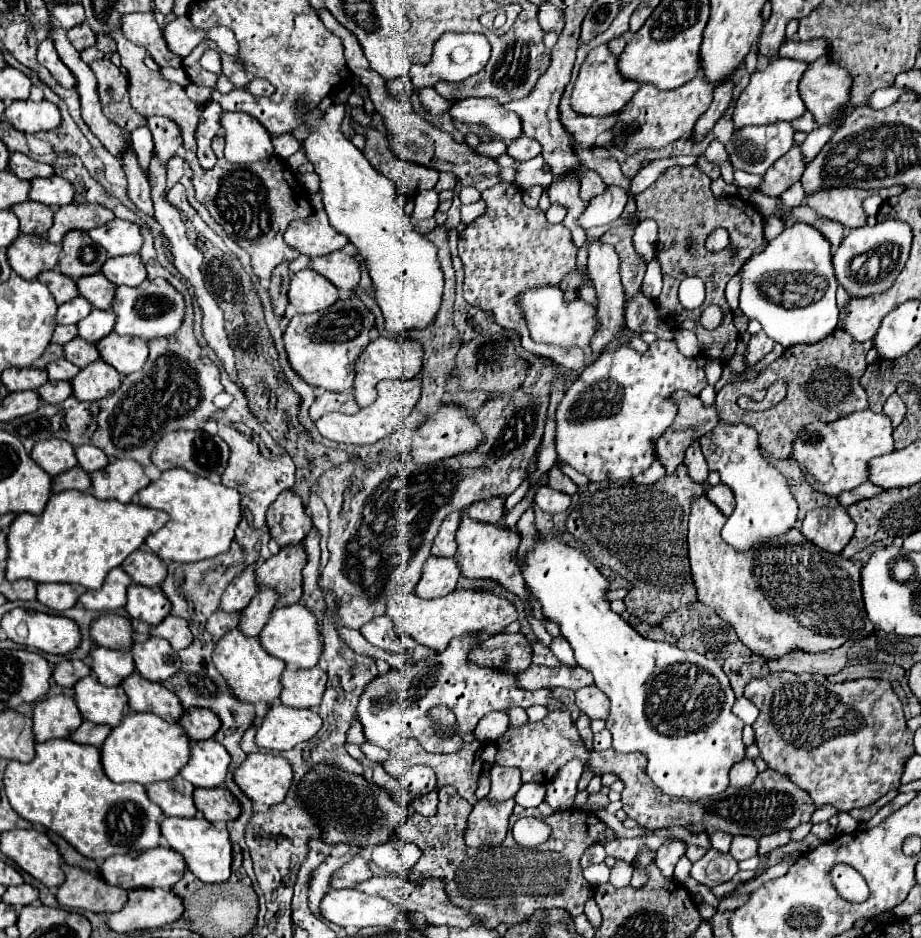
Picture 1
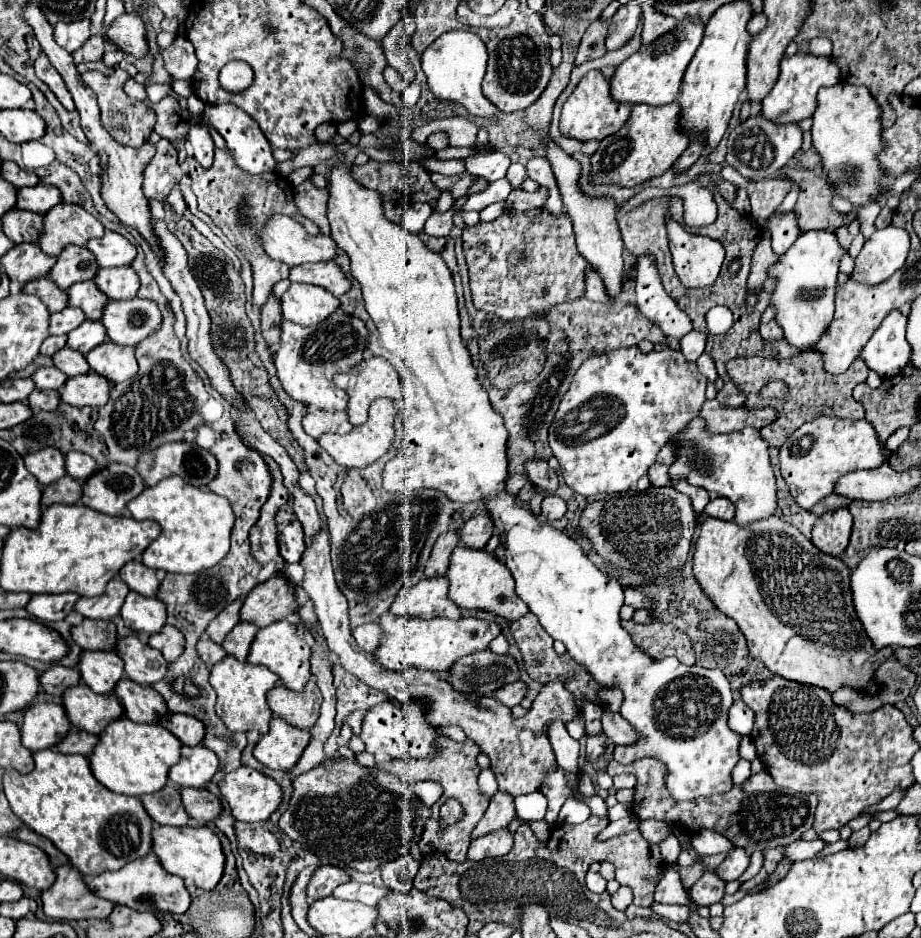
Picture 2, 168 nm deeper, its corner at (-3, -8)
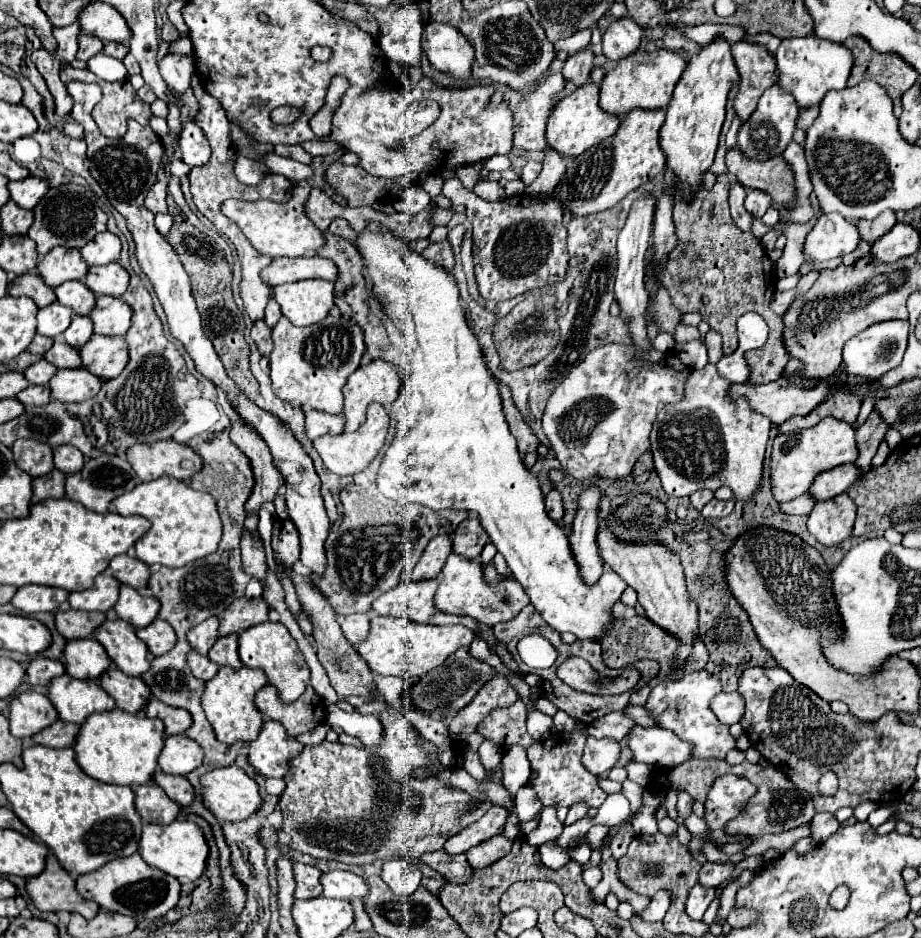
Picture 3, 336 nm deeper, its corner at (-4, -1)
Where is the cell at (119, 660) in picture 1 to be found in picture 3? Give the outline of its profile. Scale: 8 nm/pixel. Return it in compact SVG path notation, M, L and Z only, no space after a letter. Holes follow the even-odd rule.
M94 638L70 640L64 646L64 668L72 678L96 680L110 664L106 650ZM84 674L88 678L82 678Z

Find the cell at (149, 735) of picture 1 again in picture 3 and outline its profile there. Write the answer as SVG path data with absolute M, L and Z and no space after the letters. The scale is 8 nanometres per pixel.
M122 710L94 712L80 726L80 736L76 738L74 752L78 766L100 782L108 784L146 784L152 780L156 770L156 758L164 746L164 724L158 718L148 718L144 714L128 714Z

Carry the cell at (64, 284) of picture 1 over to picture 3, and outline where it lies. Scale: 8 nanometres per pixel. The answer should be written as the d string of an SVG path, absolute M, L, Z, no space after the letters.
M28 272L28 274L16 276L8 284L8 294L10 296L28 296L36 302L38 308L44 308L44 306L56 302L54 290L44 284L44 280L40 278L38 272Z

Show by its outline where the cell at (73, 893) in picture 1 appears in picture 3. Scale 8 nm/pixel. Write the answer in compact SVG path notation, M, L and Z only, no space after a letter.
M46 856L46 866L42 874L26 878L26 892L34 906L42 912L78 912L84 918L94 918L98 914L98 904L84 900L74 886L74 878L64 872L56 856Z

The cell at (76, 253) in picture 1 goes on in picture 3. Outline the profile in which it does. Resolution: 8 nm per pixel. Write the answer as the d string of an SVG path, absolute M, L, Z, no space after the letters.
M56 246L56 248L52 248L52 252L48 252L44 258L40 258L38 272L50 288L56 288L68 280L82 282L88 272L88 264L84 264L80 250Z

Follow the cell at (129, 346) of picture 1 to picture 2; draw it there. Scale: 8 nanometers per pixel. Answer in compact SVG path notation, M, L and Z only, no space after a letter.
M111 341L101 343L87 355L87 363L91 369L103 377L107 377L111 383L121 383L135 375L137 371L137 359L133 347L121 347Z

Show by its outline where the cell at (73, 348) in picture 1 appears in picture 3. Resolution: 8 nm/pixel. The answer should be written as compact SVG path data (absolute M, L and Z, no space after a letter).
M54 342L52 348L44 354L44 360L52 362L56 368L80 368L82 360L76 348L64 344L64 342Z

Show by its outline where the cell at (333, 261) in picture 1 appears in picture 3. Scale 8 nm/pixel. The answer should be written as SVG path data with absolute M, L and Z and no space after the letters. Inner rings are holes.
M300 256L300 258L274 258L270 266L260 272L262 280L272 288L278 284L298 282L306 278L324 278L336 282L338 268L332 260L320 256ZM328 276L328 278L326 278Z

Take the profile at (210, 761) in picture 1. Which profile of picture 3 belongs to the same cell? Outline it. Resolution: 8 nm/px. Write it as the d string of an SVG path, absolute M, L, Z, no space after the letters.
M184 734L166 736L164 748L158 756L158 768L166 774L186 776L194 768L198 768L204 760L202 748Z

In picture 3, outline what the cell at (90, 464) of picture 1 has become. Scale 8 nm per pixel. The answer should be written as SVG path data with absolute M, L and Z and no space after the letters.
M58 446L54 448L54 466L64 474L74 474L84 466L84 456L76 446Z

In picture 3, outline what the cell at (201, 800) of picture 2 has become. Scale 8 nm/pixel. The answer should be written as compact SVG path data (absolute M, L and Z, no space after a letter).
M156 770L152 774L152 782L158 784L166 792L166 796L170 796L178 806L190 806L194 800L194 788L184 776L172 776Z

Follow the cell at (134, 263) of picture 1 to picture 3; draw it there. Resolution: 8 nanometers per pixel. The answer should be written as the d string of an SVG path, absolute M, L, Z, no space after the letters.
M106 264L106 266L90 266L88 276L86 276L86 286L96 294L96 296L122 296L128 288L128 272L118 264Z

